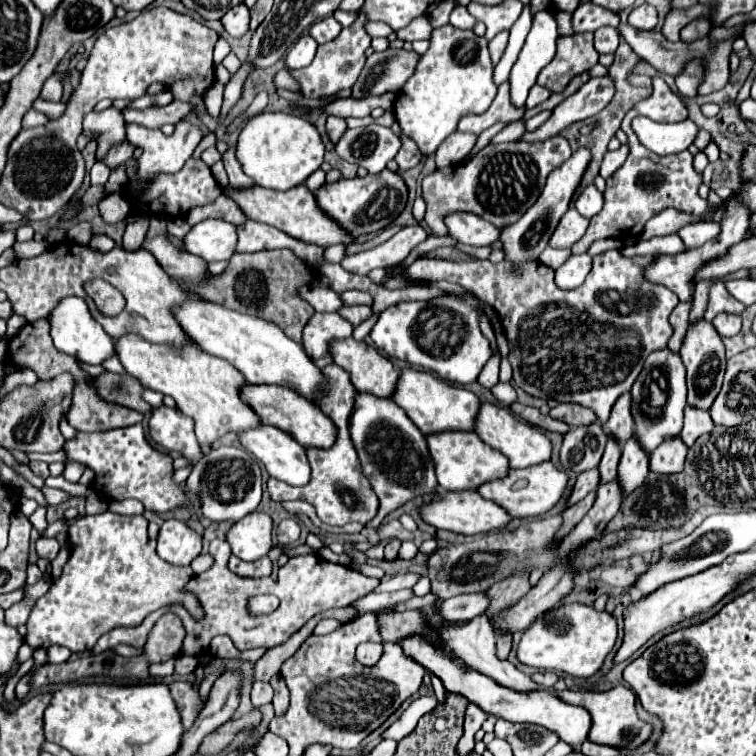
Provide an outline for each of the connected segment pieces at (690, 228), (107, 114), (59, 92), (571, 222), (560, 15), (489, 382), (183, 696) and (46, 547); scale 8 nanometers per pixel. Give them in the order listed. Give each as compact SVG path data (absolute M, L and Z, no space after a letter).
M691 223L691 225L681 227L677 233L685 249L697 249L699 245L707 243L719 233L719 225L717 223Z
M113 107L105 109L103 113L87 113L83 117L83 127L93 129L93 131L99 133L97 161L103 161L103 153L111 151L111 147L115 147L117 143L127 141L123 115L121 115L119 109L113 109Z
M57 73L51 75L51 77L45 81L39 97L45 99L45 101L61 101L61 97L63 97L63 87L61 87L61 83L59 83L59 75L57 75Z
M571 205L569 211L561 217L555 233L551 235L549 245L551 247L571 247L575 241L579 241L583 237L583 233L587 231L589 221L579 215L579 211Z
M557 11L555 19L559 23L559 35L571 35L571 13Z
M493 355L491 361L483 367L483 371L479 373L477 381L483 385L483 387L493 387L497 381L499 381L499 355Z
M181 681L171 683L169 689L171 689L171 697L173 697L173 701L175 701L177 709L179 709L183 727L189 729L189 727L193 725L195 717L197 717L197 707L199 707L199 709L203 707L201 697L199 697L199 693L195 693L195 691L191 689L189 683L181 683Z
M39 537L37 543L35 543L35 547L37 547L37 555L43 557L43 559L49 559L49 561L55 559L57 553L59 553L59 549L61 549L59 541L57 539L49 539L49 537Z

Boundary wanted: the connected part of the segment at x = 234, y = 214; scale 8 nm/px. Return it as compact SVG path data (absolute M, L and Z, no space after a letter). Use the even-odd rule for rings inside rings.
M225 195L217 197L211 205L203 205L203 207L195 207L191 209L191 213L185 213L183 215L183 221L189 223L189 225L195 225L199 221L205 221L209 217L215 217L215 219L223 219L223 221L229 221L233 225L239 225L245 221L245 215L243 211L237 207L235 201L227 199Z

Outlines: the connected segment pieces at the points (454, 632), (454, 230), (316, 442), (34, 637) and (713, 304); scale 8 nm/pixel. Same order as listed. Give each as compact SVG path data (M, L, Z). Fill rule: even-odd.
M477 615L475 619L471 619L463 627L441 627L441 621L439 621L437 629L439 629L439 639L447 645L447 649L451 653L455 653L471 669L479 669L479 673L491 677L493 681L499 681L499 685L503 685L507 689L519 689L519 693L531 693L531 689L535 689L535 691L543 689L541 685L535 685L535 681L531 681L531 677L523 675L513 663L497 657L497 653L495 653L495 633L493 633L493 627L491 627L491 623L485 615Z
M449 213L445 217L445 225L449 235L459 243L491 245L499 239L499 229L475 213Z
M249 385L243 389L243 399L251 409L255 409L255 413L259 413L263 423L283 429L303 447L329 449L335 441L335 423L323 415L317 405L311 405L311 401L299 397L299 393L293 393L291 389L283 389L279 385Z
M99 513L85 515L79 521L73 521L69 527L69 543L73 545L67 563L63 565L61 577L51 581L49 591L37 599L27 619L27 635L25 641L37 647L49 647L53 643L69 647L73 653L89 651L97 639L109 633L115 627L133 627L139 625L149 613L167 607L167 605L183 605L191 617L197 621L203 619L203 605L199 605L199 597L187 591L187 581L193 577L191 567L175 567L163 561L155 551L155 541L147 535L147 519L143 515L119 515L119 513Z
M715 281L715 283L709 285L709 303L707 303L707 309L705 309L707 321L713 321L713 317L721 311L743 313L743 309L745 309L745 305L741 301L737 301L735 297L731 297L721 281Z

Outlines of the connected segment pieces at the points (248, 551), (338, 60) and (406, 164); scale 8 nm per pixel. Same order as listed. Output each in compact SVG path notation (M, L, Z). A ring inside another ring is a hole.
M253 511L237 521L229 533L227 543L233 555L243 561L257 561L273 547L273 521L263 511Z
M359 15L351 27L345 27L339 37L327 45L319 45L317 55L309 67L289 69L291 77L299 83L301 93L311 99L319 99L321 95L337 95L355 85L365 65L365 49L371 45L371 37L365 33L365 15Z
M401 133L399 137L401 137L401 149L399 149L395 161L397 161L399 169L403 171L403 169L415 167L421 161L421 151L417 149L417 145L405 133Z

